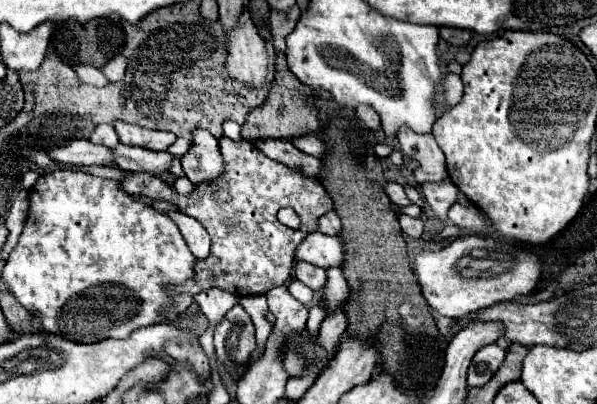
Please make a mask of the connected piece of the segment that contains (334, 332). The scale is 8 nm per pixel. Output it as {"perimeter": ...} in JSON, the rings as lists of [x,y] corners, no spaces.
{"perimeter":[[[338,309],[332,315],[326,315],[326,319],[320,325],[320,333],[318,333],[320,347],[324,347],[326,351],[332,351],[332,347],[340,341],[344,331],[346,331],[346,315],[342,309]]]}

